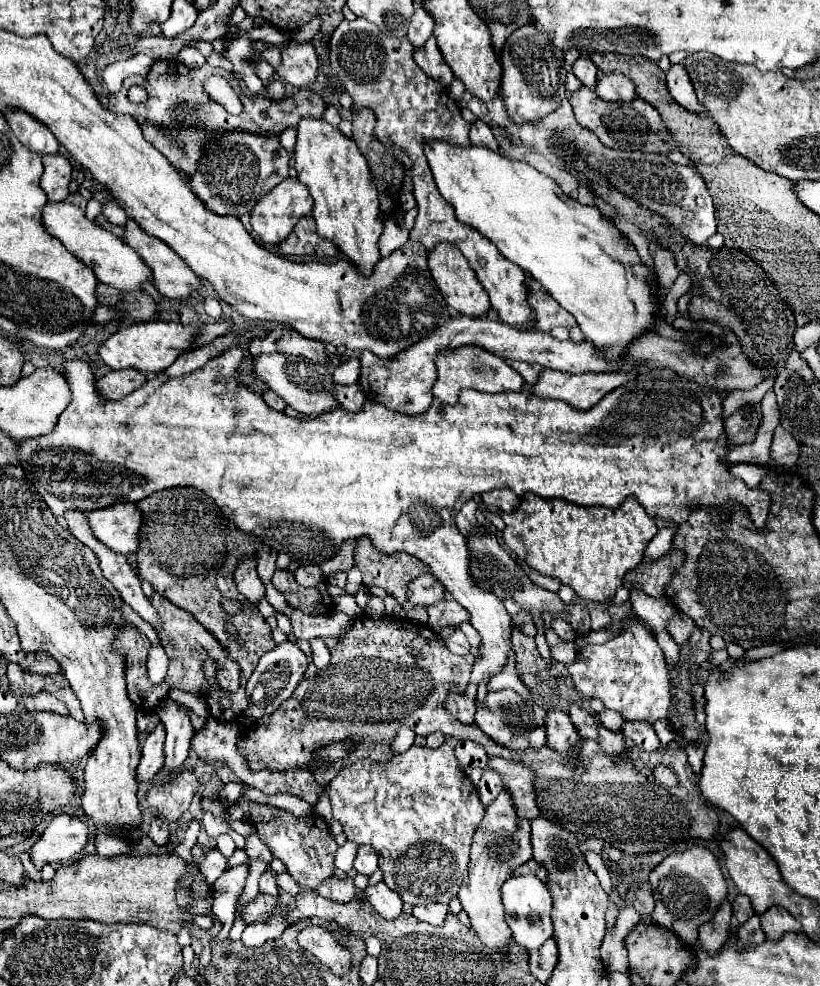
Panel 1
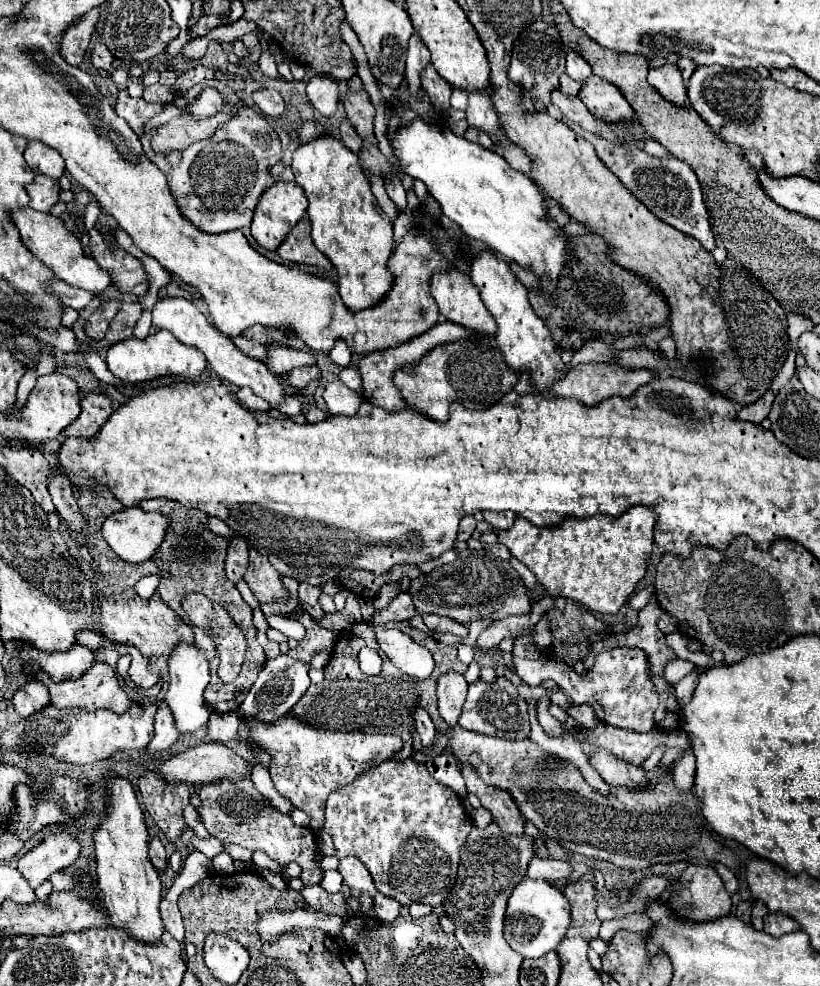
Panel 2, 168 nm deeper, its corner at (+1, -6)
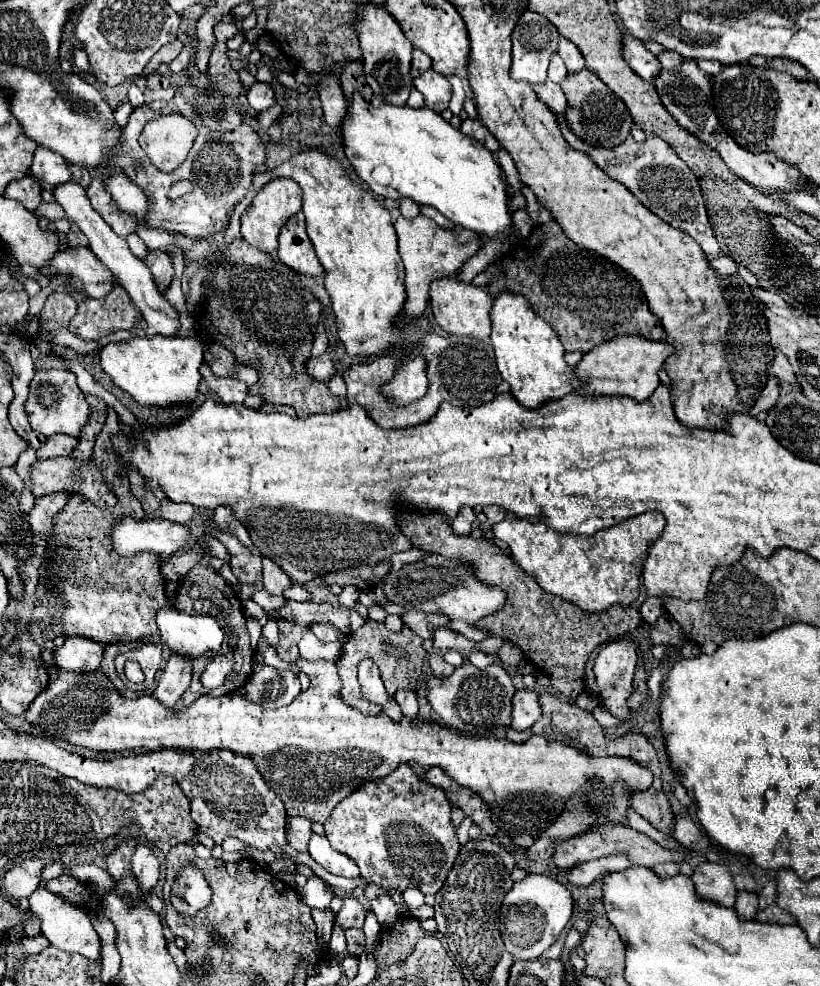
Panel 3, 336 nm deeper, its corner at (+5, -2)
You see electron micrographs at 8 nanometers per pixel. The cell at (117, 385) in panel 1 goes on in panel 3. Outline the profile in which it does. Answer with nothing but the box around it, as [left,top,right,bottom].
[36,434,80,458]

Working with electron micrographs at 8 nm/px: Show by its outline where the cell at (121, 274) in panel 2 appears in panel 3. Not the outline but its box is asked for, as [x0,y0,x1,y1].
[42,246,120,298]

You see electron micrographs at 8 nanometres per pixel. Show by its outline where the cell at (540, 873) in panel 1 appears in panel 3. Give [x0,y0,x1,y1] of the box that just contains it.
[570,854,630,886]

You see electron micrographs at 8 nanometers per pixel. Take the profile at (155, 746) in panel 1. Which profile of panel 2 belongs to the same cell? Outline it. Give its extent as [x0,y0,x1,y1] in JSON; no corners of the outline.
[150,708,178,750]

